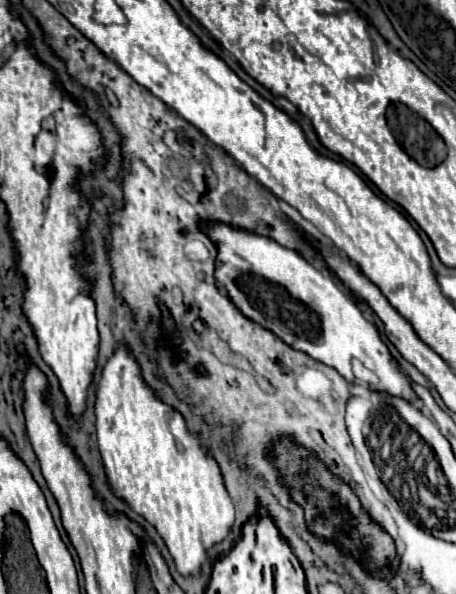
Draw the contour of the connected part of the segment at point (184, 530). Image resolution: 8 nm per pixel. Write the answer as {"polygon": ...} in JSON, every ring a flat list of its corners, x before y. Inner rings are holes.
{"polygon":[[118,348,102,370,96,394,96,432,104,472,116,498,124,500,136,514,144,516,158,530,158,536,164,540,178,574,182,578,190,578,192,574,198,576,208,550,228,538,234,526,234,508,222,484,218,464,212,458,206,458,198,438,186,430,184,418,170,406,162,404,152,390,144,386,138,374,138,364,126,354,124,348]]}

